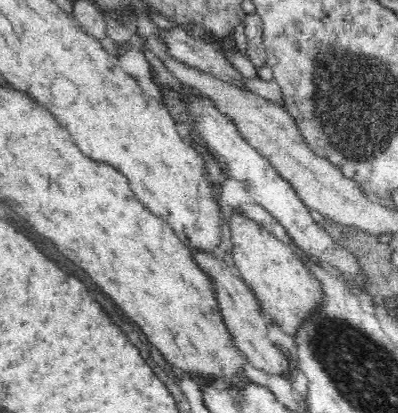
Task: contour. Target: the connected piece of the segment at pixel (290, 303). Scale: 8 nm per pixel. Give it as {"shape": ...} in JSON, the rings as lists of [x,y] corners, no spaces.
{"shape":[[[241,209],[227,217],[231,233],[231,254],[229,261],[242,280],[253,290],[267,318],[278,323],[286,335],[295,335],[296,329],[321,303],[322,283],[304,265],[291,244],[277,239],[257,222],[247,218]]]}

